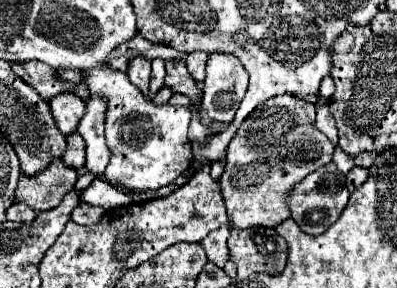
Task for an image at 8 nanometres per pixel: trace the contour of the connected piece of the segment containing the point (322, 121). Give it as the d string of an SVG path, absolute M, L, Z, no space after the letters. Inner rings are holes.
M317 105L317 129L323 131L335 145L337 145L337 127L335 127L335 121L333 121L333 115L325 105Z

